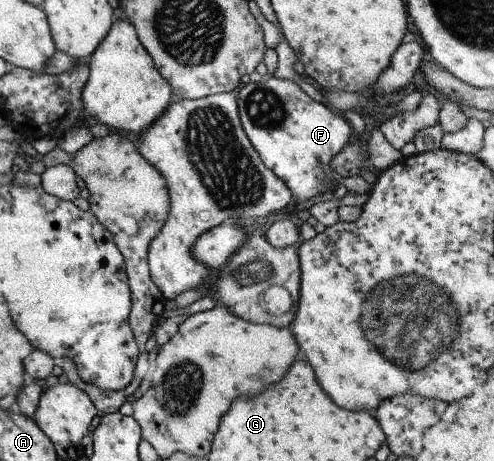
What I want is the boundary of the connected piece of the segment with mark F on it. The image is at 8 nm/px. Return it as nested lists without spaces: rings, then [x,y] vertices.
[[[272,74],[260,83],[249,82],[241,85],[235,94],[243,130],[259,153],[264,165],[288,186],[292,197],[305,201],[314,195],[334,190],[334,185],[339,179],[332,171],[331,161],[350,141],[350,135],[352,135],[350,124],[344,117],[310,98],[293,80],[283,80]]]

